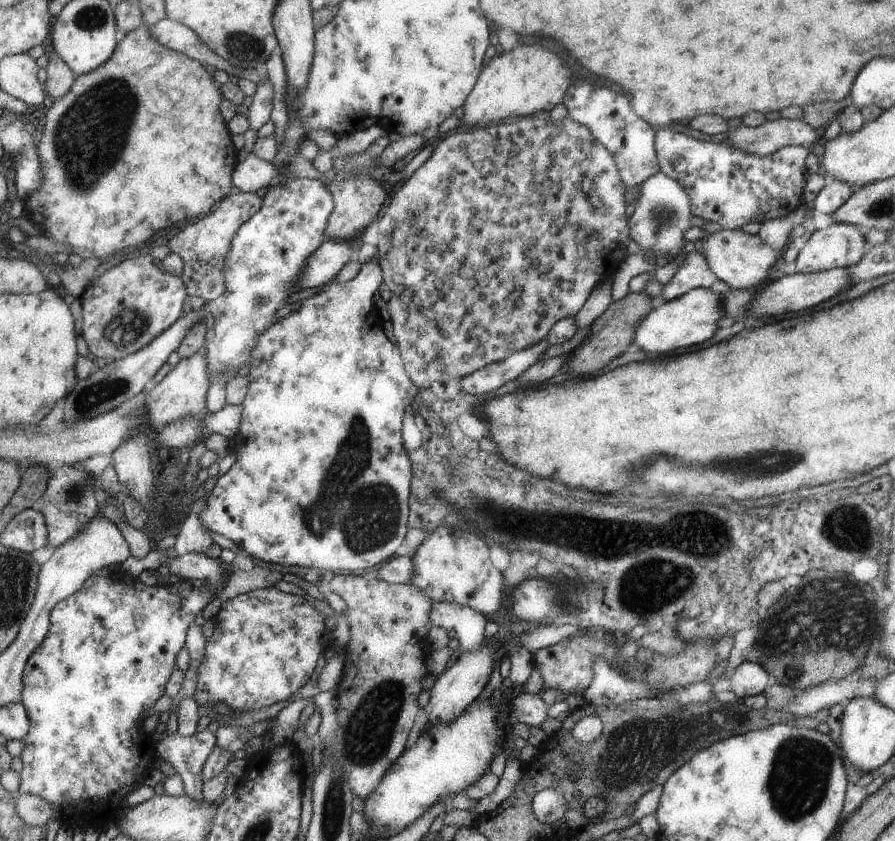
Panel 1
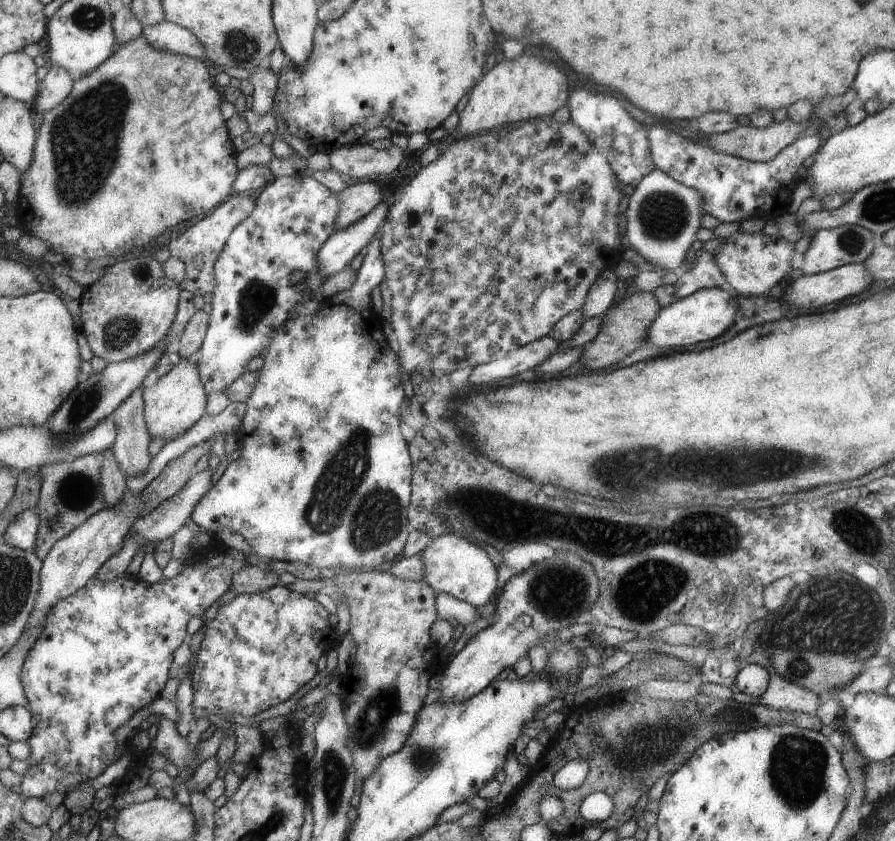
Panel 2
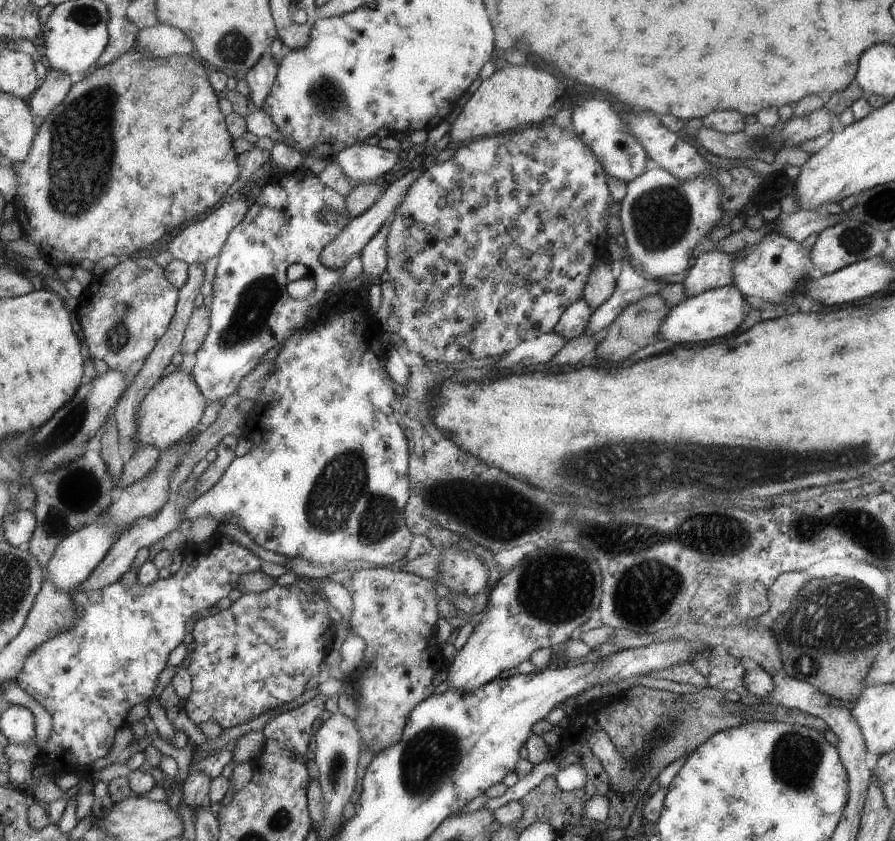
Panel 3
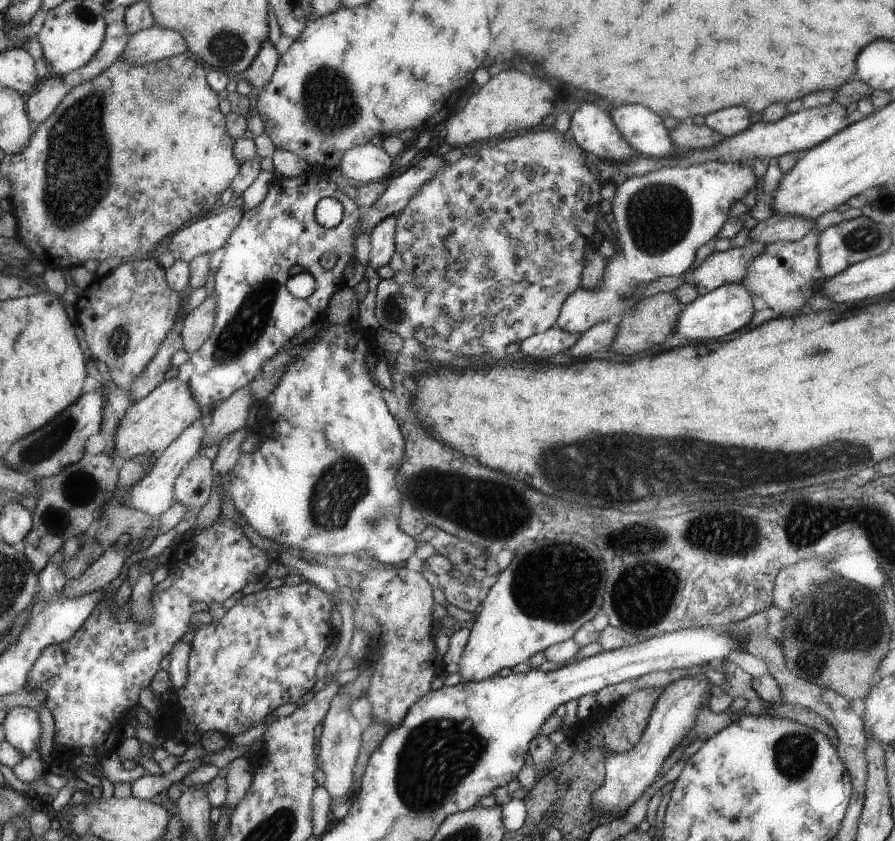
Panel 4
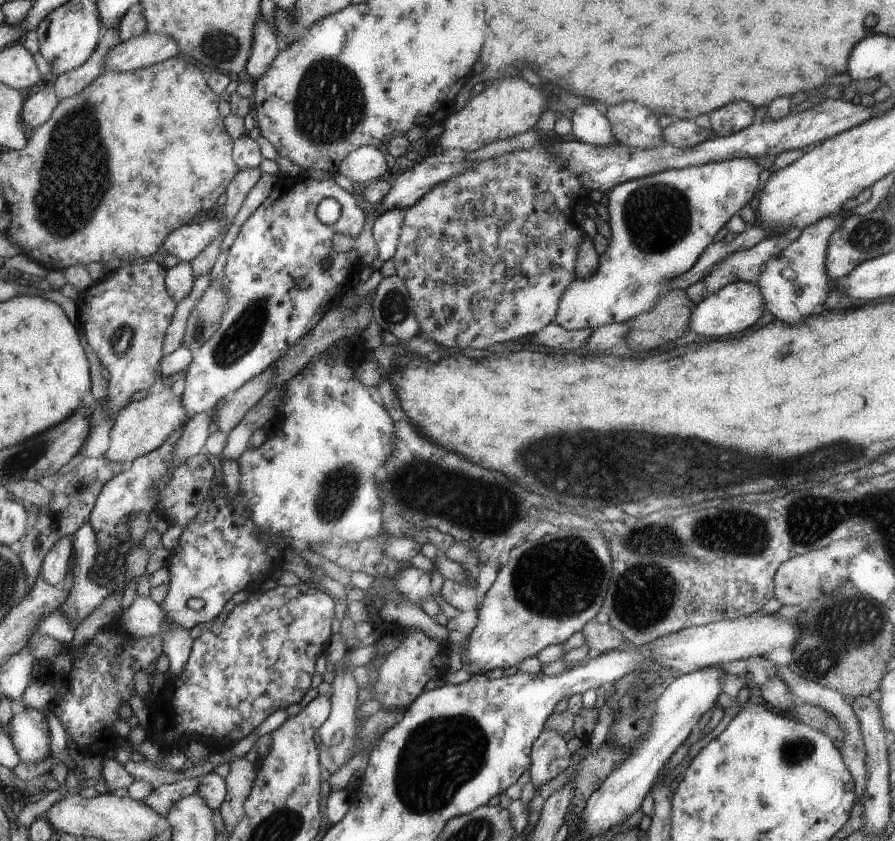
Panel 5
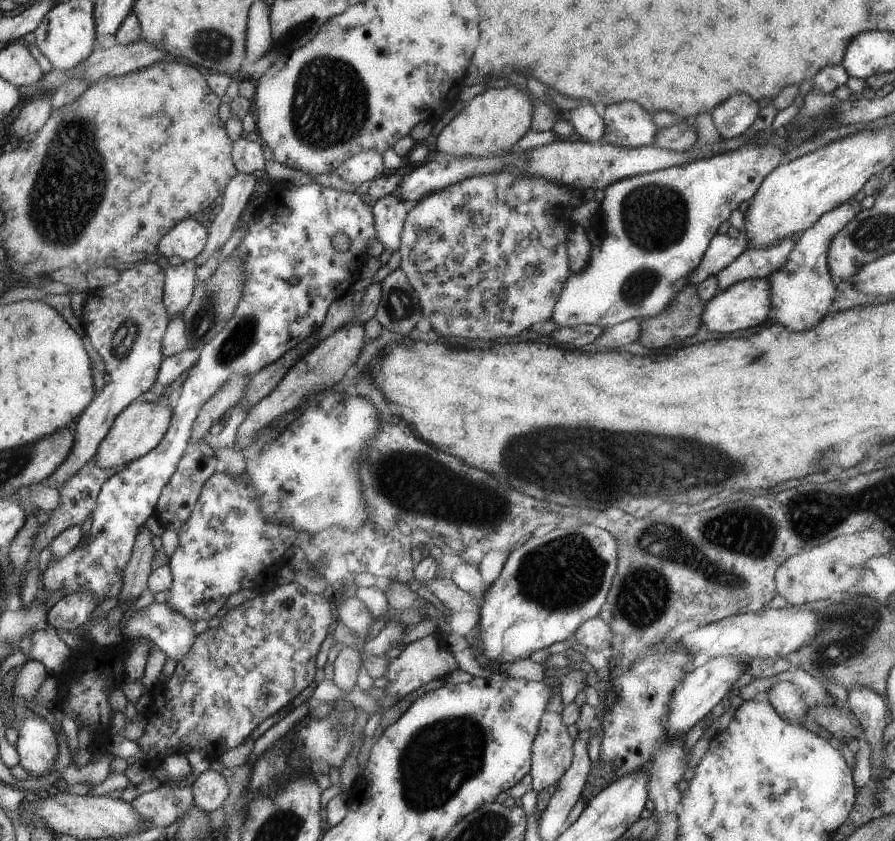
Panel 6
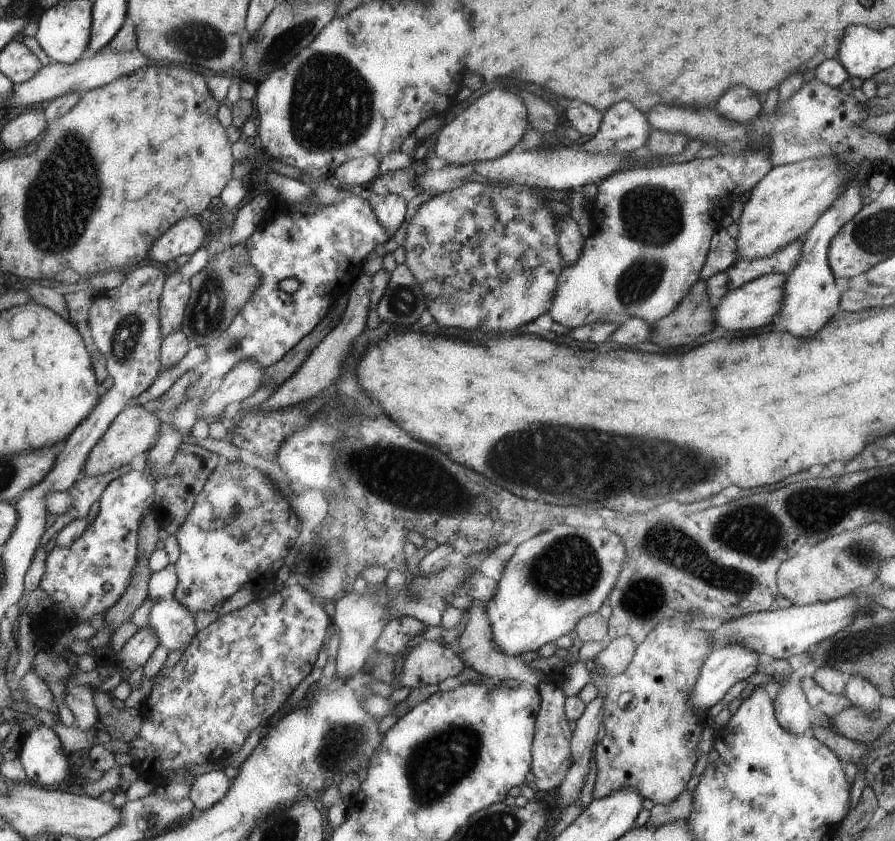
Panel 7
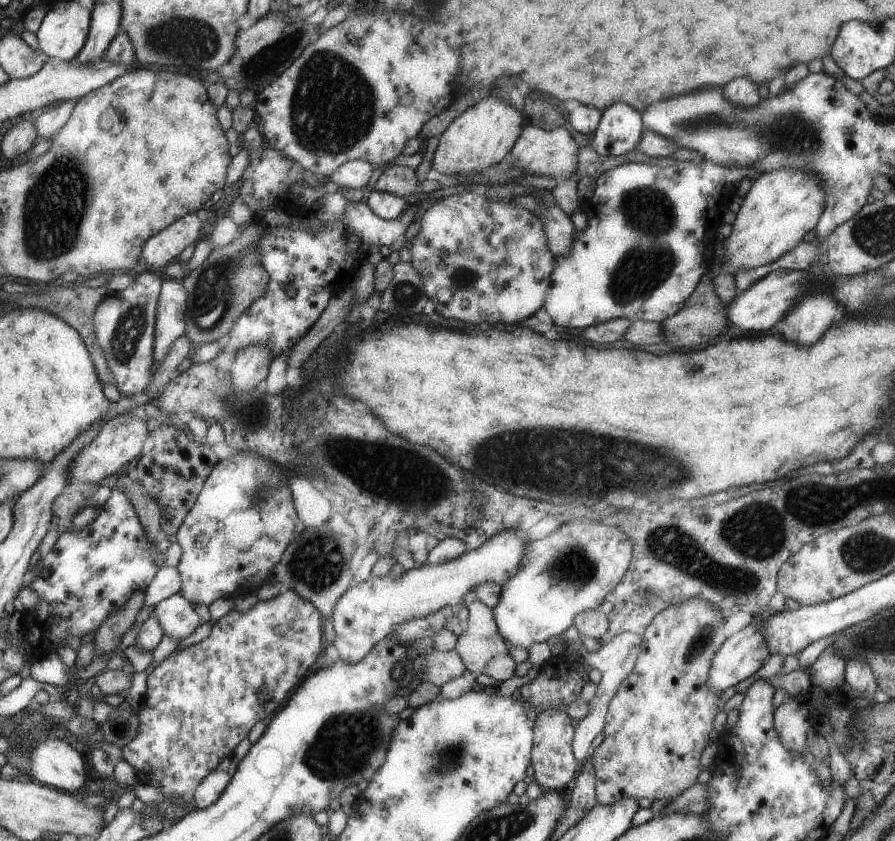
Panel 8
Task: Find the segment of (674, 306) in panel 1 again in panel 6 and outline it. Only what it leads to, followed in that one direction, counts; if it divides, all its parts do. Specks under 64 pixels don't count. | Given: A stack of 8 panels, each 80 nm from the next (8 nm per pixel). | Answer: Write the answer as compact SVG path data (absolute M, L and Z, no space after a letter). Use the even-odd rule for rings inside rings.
M767 278L736 282L724 291L719 291L705 303L704 312L700 317L700 326L703 325L703 328L711 332L723 332L723 334L759 326L765 322L767 314L770 314L771 294L771 286Z

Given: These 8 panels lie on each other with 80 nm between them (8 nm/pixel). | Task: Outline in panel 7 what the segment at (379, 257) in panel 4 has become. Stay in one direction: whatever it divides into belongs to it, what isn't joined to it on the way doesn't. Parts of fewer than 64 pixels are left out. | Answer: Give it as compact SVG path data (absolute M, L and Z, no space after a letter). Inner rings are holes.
M395 193L382 196L369 194L368 202L374 210L375 218L378 219L379 224L391 238L397 228L403 224L407 200Z

